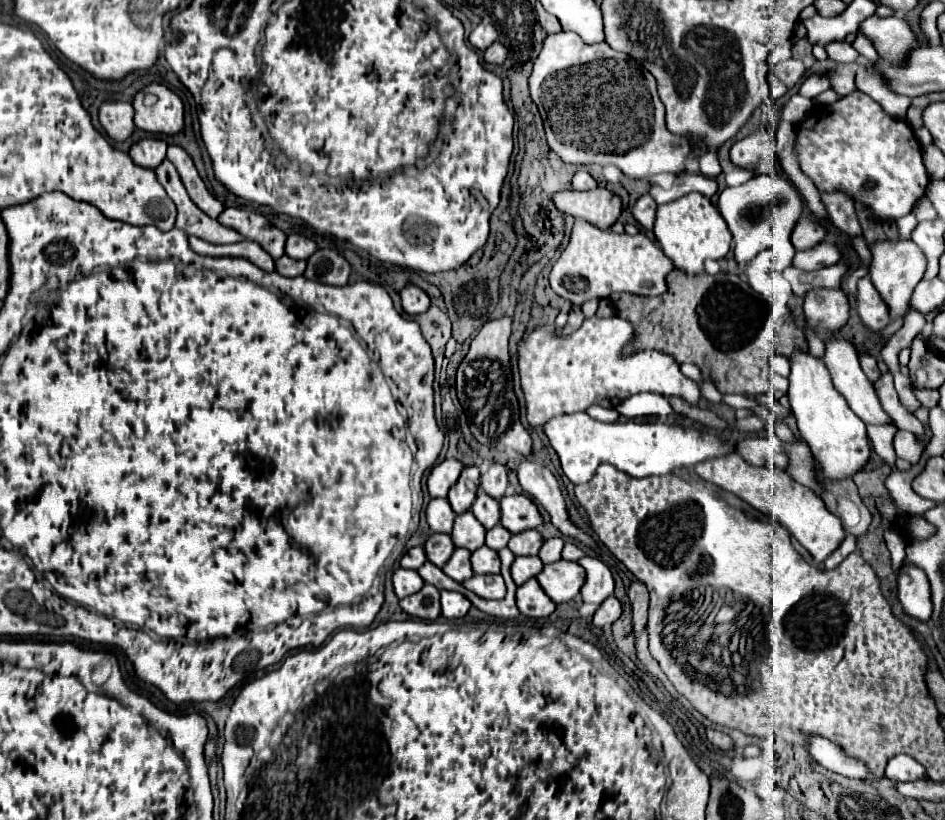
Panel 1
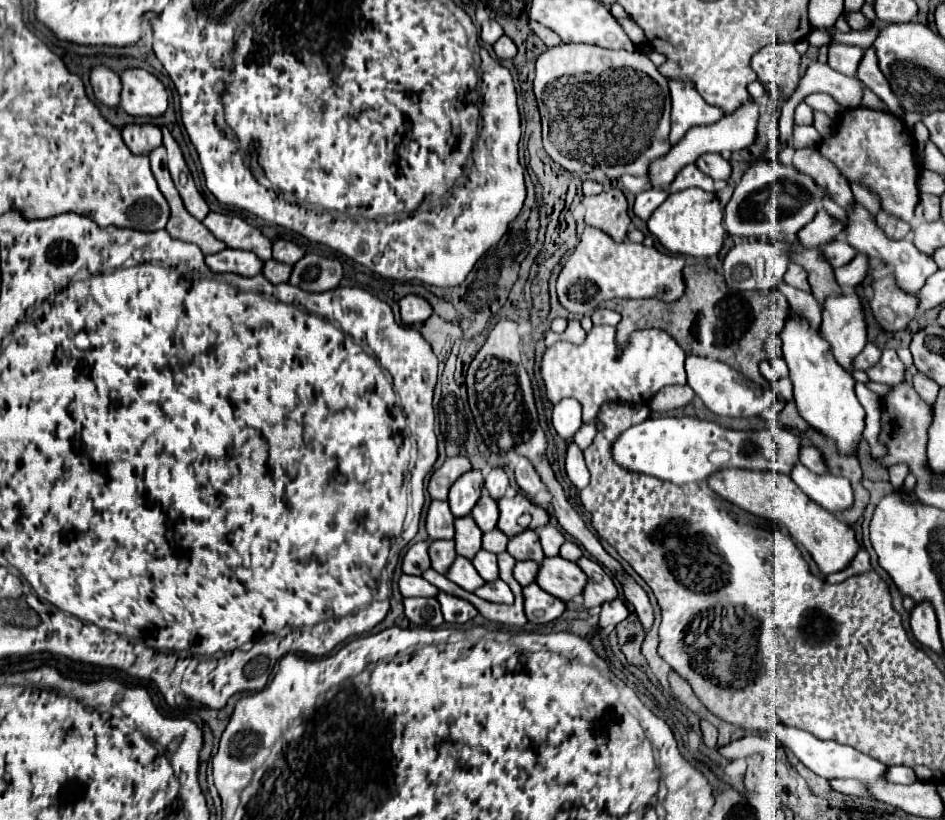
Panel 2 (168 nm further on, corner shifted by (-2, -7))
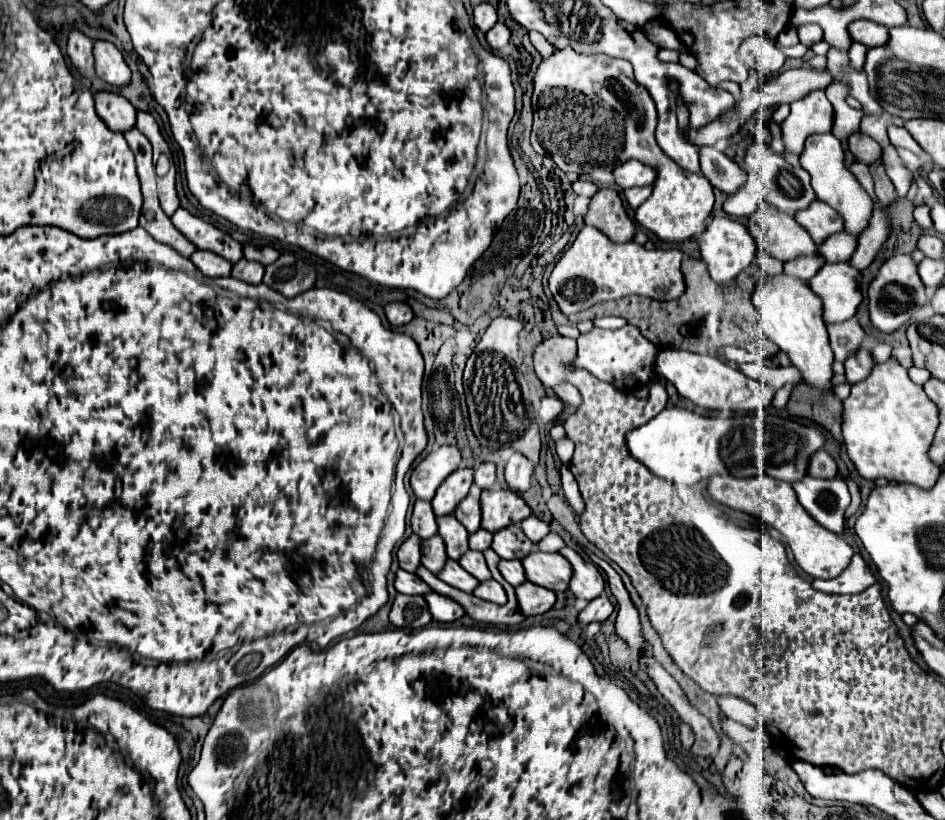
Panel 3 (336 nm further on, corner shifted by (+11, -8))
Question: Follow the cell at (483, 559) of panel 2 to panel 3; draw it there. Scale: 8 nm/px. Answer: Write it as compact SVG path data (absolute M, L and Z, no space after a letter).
M468 550L468 552L458 560L458 564L460 564L466 572L470 572L472 576L476 576L480 582L492 578L492 574L490 574L490 570L488 570L488 566L486 566L486 560L484 560L484 554L482 554L482 552Z

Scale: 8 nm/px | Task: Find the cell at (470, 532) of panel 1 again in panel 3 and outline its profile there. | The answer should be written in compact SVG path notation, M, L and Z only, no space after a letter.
M454 514L440 516L436 522L438 522L438 534L442 536L442 540L446 544L448 558L460 560L460 556L468 550L468 532L466 532L466 528L456 520Z

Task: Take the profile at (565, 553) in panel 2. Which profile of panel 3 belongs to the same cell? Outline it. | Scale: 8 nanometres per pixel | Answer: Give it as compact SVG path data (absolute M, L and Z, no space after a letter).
M548 532L542 542L538 542L540 552L558 552L564 546L564 540L556 532Z

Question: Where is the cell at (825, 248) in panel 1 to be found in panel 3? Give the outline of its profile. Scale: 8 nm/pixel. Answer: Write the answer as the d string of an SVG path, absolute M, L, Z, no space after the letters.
M838 232L830 236L822 246L820 252L824 254L826 262L846 262L854 254L854 248L858 246L858 236L850 236L850 232Z

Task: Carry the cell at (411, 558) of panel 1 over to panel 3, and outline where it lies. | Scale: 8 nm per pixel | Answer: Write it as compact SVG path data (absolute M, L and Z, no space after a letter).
M410 536L402 542L402 546L398 548L398 562L400 568L408 570L408 572L416 572L416 568L420 566L420 538L418 536Z

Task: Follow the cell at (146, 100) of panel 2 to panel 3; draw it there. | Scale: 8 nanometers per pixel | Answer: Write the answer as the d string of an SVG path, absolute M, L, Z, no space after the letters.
M106 40L94 42L94 68L96 76L110 82L110 84L128 84L130 82L130 68L126 66L120 50Z

